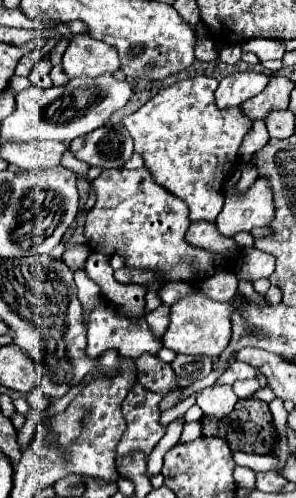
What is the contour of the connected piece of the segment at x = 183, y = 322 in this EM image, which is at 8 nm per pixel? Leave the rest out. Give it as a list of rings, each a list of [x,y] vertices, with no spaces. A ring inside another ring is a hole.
[[[238,293],[234,301],[220,303],[212,301],[204,295],[192,295],[176,305],[172,305],[172,315],[170,315],[170,325],[168,331],[164,333],[164,347],[182,353],[182,355],[208,355],[208,357],[220,357],[224,349],[230,343],[232,337],[232,313],[240,311],[244,297]]]

